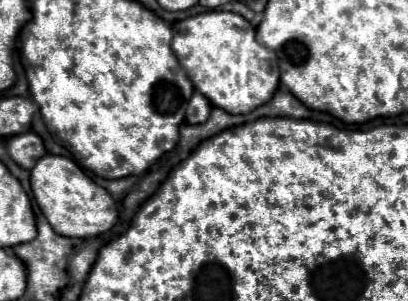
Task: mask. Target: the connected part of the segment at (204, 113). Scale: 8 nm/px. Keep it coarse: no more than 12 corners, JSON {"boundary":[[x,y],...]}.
{"boundary":[[195,91],[185,121],[199,125],[207,121],[211,103]]}

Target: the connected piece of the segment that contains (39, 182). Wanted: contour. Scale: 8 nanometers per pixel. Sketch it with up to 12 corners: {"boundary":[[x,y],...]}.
{"boundary":[[45,155],[31,191],[59,235],[109,231],[113,197],[67,157]]}

